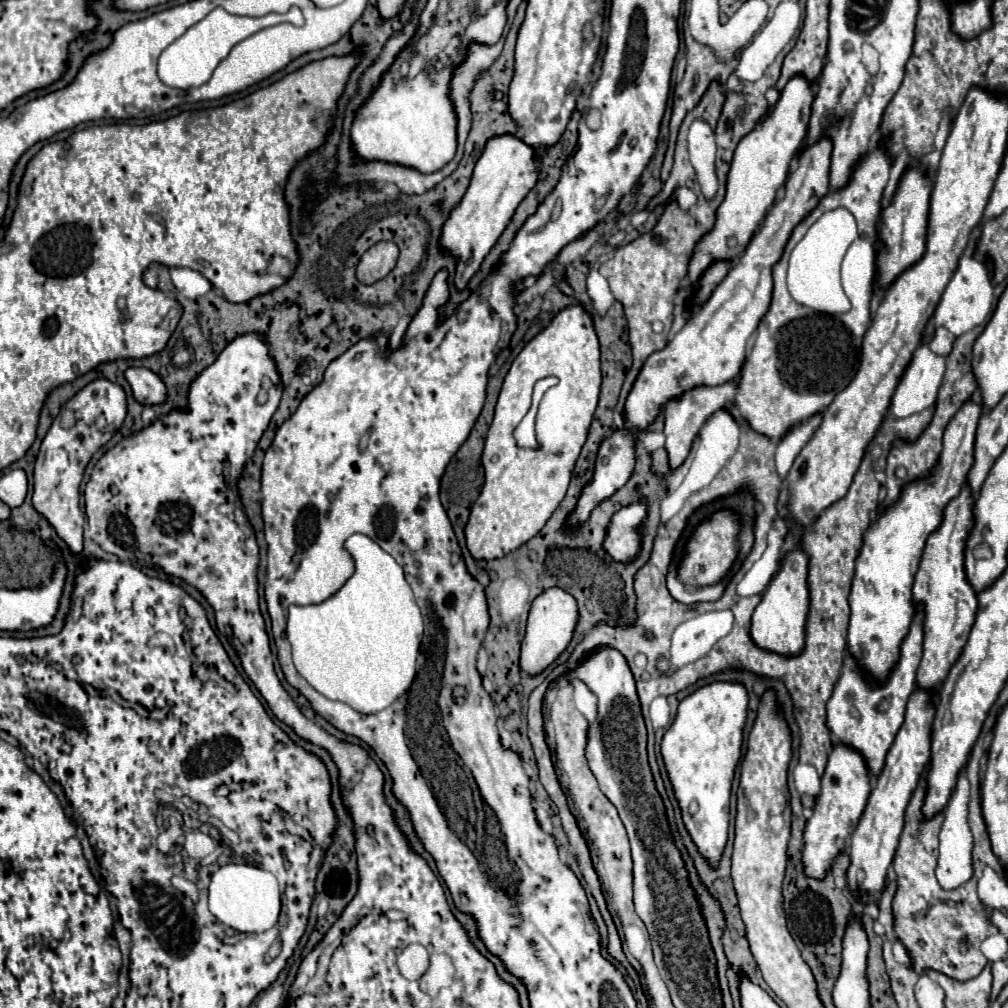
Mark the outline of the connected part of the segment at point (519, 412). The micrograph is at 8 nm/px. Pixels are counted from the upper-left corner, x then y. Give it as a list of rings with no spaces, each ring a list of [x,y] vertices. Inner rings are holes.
[[[582,304],[562,308],[512,362],[498,396],[494,422],[488,430],[482,454],[486,480],[464,528],[466,546],[474,560],[506,556],[536,536],[548,522],[566,494],[572,468],[586,442],[598,404],[600,380],[600,346],[594,318]],[[546,376],[556,376],[558,384],[546,392],[538,408],[536,436],[542,448],[520,448],[514,430],[526,416],[526,410],[530,410],[534,384]]]

